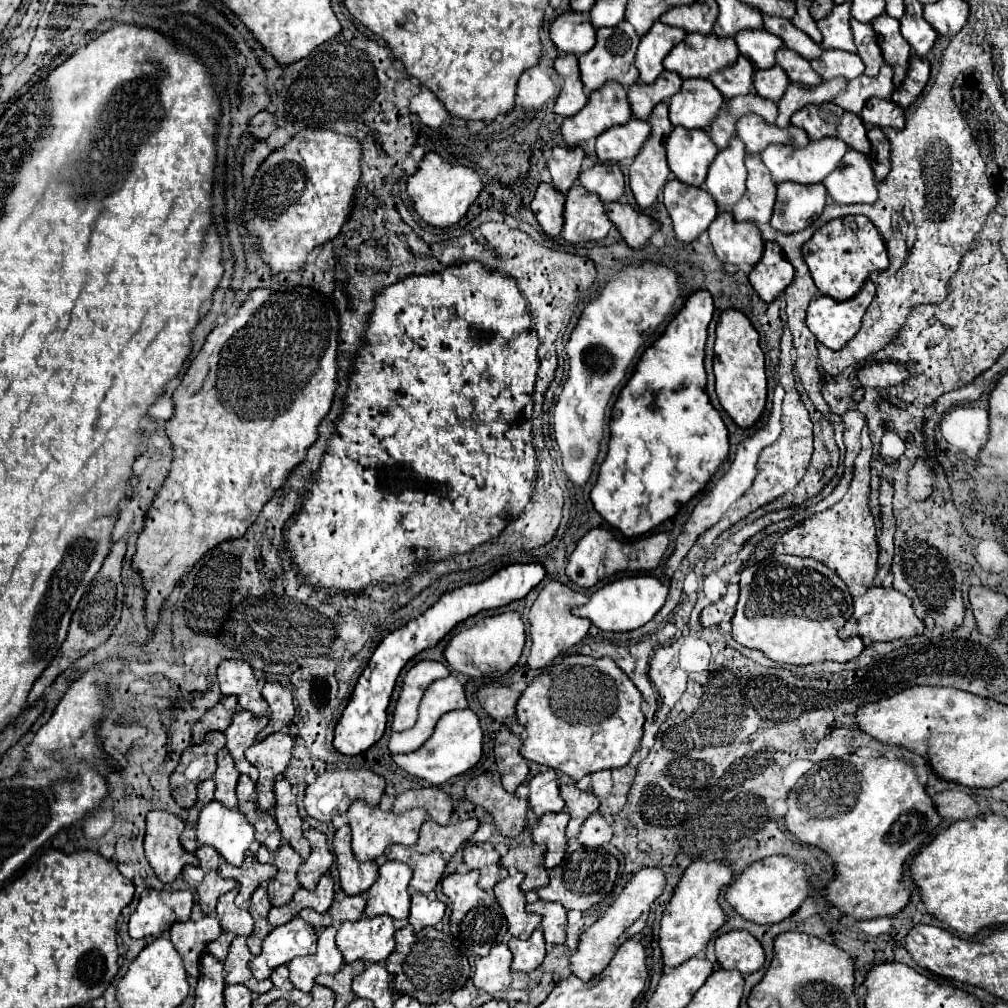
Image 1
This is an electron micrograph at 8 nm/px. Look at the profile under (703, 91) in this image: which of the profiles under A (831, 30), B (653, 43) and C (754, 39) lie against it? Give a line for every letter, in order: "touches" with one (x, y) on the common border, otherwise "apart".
A: apart
B: apart
C: apart

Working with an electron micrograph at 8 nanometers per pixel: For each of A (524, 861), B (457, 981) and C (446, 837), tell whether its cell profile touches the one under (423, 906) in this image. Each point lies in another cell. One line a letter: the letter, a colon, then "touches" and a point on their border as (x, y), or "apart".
A: apart
B: touches (421, 929)
C: apart

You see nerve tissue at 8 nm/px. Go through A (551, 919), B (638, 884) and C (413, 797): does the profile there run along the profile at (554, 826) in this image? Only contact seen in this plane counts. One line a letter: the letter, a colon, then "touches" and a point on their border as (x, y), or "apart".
A: apart
B: apart
C: apart

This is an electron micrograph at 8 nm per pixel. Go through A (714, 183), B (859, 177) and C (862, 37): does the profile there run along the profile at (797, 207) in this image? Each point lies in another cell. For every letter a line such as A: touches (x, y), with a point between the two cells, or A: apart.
A: apart
B: touches (826, 189)
C: apart

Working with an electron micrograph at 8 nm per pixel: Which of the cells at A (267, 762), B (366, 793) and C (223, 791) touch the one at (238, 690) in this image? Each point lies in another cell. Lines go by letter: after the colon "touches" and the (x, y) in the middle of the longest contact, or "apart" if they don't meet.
A: apart
B: apart
C: apart

